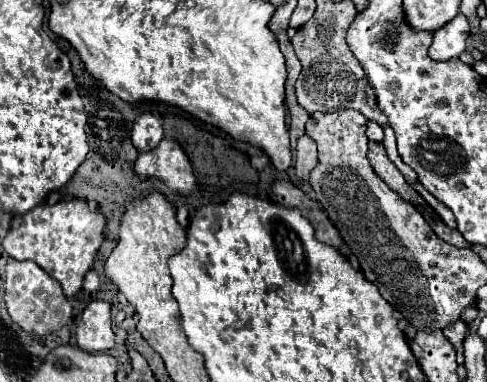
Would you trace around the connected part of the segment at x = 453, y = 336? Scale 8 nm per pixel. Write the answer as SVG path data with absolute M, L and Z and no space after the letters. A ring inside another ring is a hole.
M455 321L455 323L449 325L449 333L447 333L447 339L455 345L455 349L457 349L457 353L459 353L459 359L457 359L459 365L463 363L461 353L463 353L463 337L465 337L465 331L467 331L467 323Z

